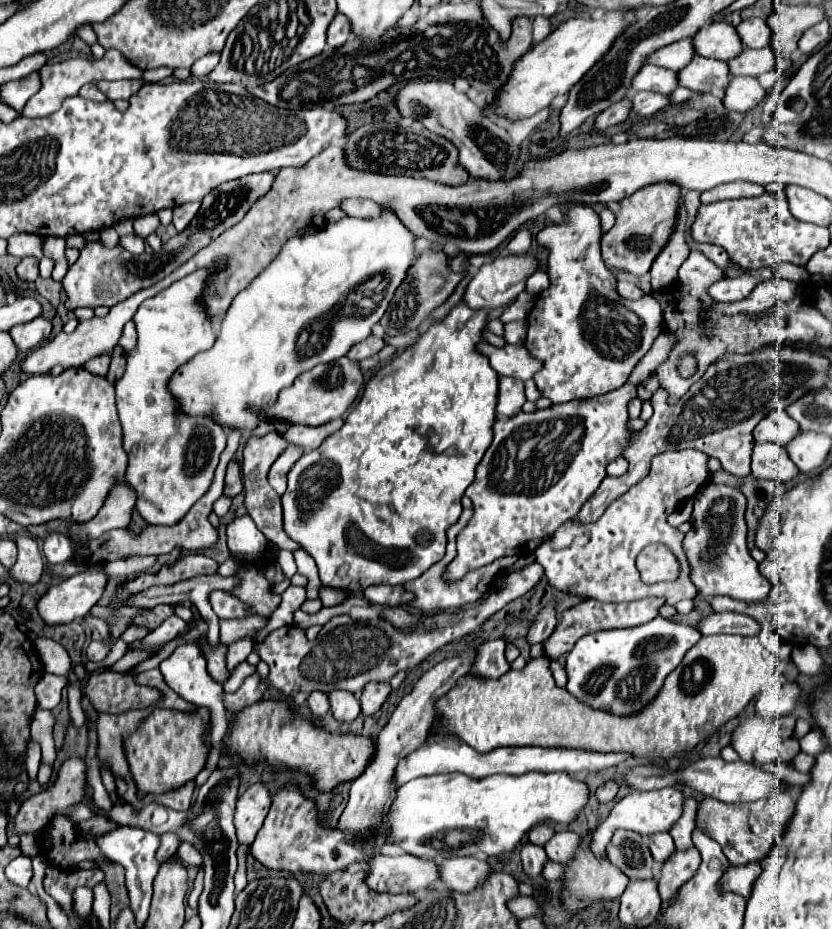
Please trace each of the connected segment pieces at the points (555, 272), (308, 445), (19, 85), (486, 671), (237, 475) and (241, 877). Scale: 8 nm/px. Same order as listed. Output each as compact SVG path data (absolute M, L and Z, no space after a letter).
M573 206L569 210L569 220L559 226L551 226L539 232L539 244L549 248L549 278L551 286L537 296L535 308L527 318L529 334L525 340L531 356L543 360L543 370L535 374L535 384L539 392L549 398L553 404L595 398L607 394L625 384L635 364L651 348L653 340L661 334L661 306L653 296L643 296L641 304L625 300L615 290L615 276L607 270L601 260L599 240L601 226L597 212L589 206Z
M337 418L337 420L331 420L323 426L317 426L317 428L305 428L305 426L289 426L287 432L283 434L283 438L289 442L289 444L297 444L301 446L303 450L315 450L323 444L323 440L327 436L331 436L333 432L337 432L339 428L343 426L343 420Z
M33 72L21 80L13 80L1 86L1 102L9 104L11 108L15 108L17 112L23 110L25 102L37 94L37 90L41 88L41 78L39 72Z
M491 640L477 650L477 660L473 662L471 674L483 678L499 678L509 670L509 662L505 660L505 640Z
M231 460L227 466L227 476L225 476L225 496L235 498L239 492L243 490L243 482L241 482L241 470L237 460Z
M239 846L237 850L237 856L239 856L239 868L237 868L237 874L235 874L235 892L239 894L245 886L247 886L247 878L245 878L245 846Z

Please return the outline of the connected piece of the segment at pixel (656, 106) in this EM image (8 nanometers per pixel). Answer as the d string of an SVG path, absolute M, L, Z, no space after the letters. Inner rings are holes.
M637 92L637 94L633 94L631 102L633 102L633 110L635 110L639 116L651 116L651 114L655 114L657 110L665 108L667 104L671 104L671 98L669 98L669 94Z

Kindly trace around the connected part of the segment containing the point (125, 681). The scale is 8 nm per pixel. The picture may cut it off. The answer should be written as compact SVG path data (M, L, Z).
M115 672L89 676L85 696L89 698L95 712L109 712L109 714L121 714L129 708L147 708L161 698L157 690L137 686L133 676Z

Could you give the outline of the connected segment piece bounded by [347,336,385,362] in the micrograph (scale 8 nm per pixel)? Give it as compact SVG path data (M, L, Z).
M369 336L369 338L365 338L363 342L355 344L355 346L349 350L349 354L347 354L347 356L349 356L349 360L359 362L359 360L365 360L365 358L369 358L369 356L377 354L383 346L385 346L385 342L383 342L381 338Z

